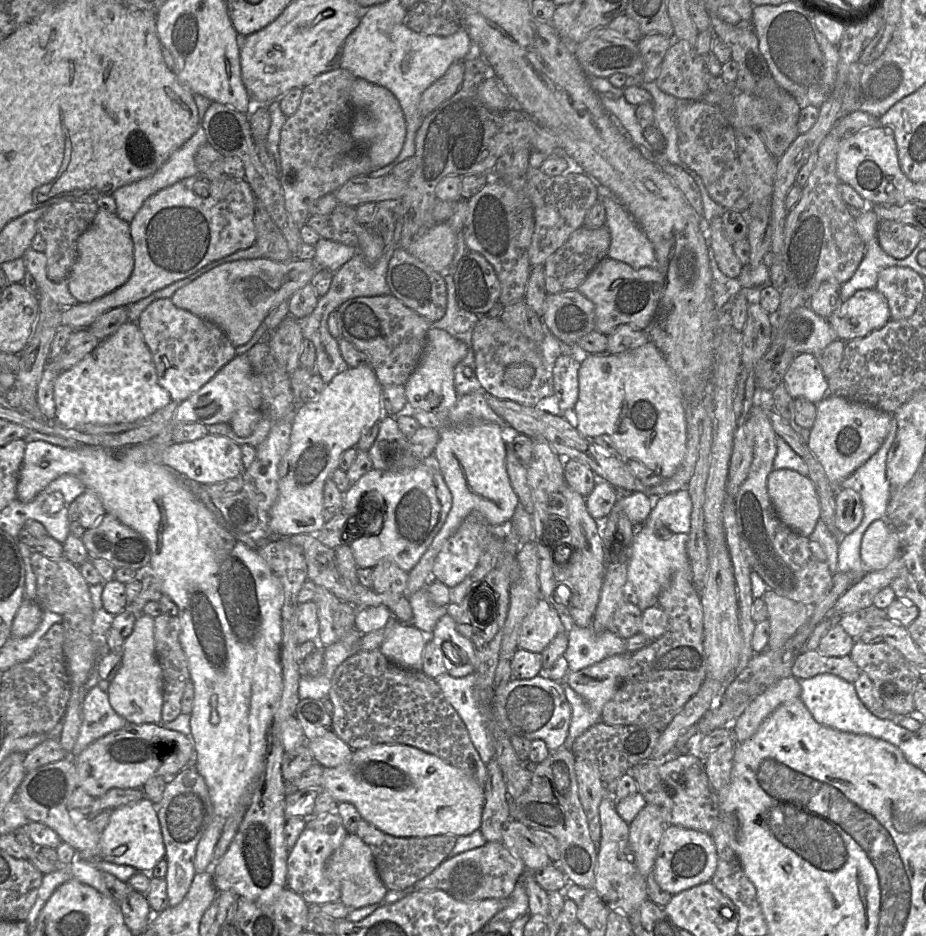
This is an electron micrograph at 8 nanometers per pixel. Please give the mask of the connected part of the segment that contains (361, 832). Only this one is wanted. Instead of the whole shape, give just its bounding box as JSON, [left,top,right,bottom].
[355,819,456,891]

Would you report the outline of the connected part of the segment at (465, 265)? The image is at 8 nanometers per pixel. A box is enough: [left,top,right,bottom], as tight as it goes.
[452,248,500,316]

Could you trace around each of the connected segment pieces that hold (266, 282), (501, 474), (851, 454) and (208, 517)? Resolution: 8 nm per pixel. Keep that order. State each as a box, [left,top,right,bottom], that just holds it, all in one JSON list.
[[170,258,318,348],[403,410,520,596],[808,396,891,487],[16,355,284,872]]

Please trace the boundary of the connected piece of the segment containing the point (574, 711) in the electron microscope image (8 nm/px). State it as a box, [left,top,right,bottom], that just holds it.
[560,682,601,750]

